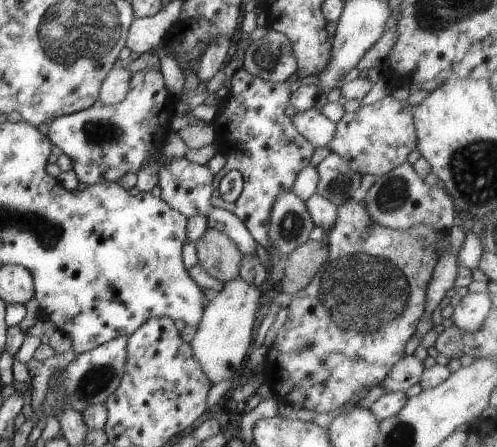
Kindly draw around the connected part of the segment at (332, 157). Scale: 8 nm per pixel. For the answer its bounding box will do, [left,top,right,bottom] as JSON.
[316,153,364,206]

